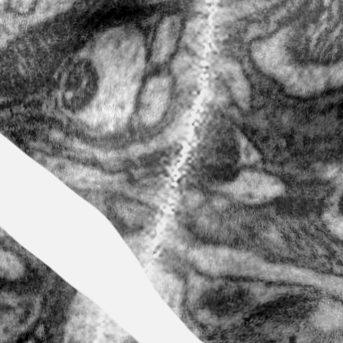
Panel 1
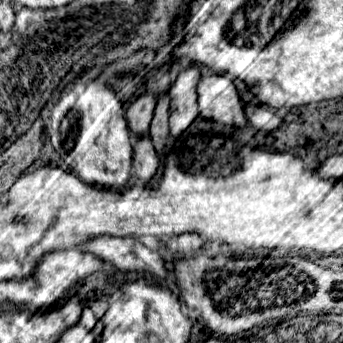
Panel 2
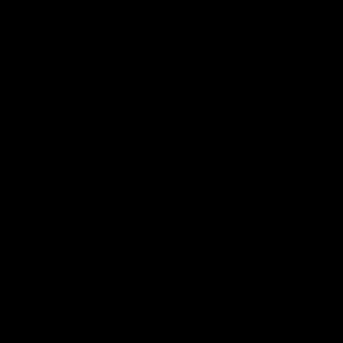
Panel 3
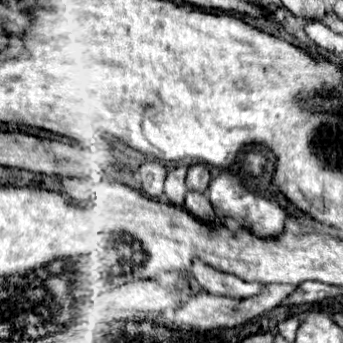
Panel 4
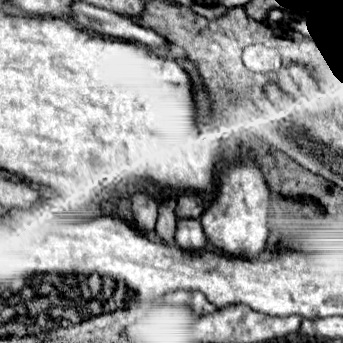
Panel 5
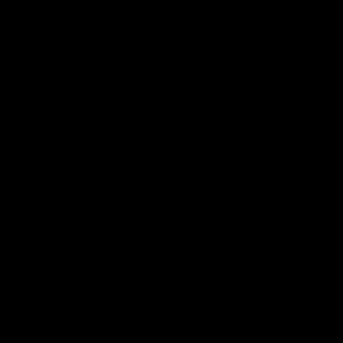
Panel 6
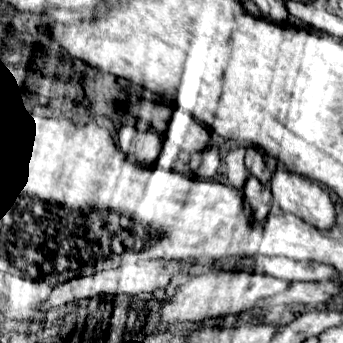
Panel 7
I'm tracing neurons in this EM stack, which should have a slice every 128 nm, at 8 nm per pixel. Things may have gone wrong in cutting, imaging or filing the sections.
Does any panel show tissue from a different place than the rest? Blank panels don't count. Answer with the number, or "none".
none

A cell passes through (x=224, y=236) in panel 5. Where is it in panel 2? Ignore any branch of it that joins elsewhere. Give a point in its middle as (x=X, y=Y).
(x=91, y=135)

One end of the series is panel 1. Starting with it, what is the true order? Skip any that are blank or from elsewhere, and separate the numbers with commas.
1, 2, 5, 4, 7

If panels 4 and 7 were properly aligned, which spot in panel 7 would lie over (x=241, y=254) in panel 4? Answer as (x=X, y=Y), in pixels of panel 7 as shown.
(x=285, y=233)

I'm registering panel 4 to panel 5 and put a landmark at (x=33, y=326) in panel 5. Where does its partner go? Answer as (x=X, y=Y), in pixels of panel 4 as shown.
(x=43, y=321)

